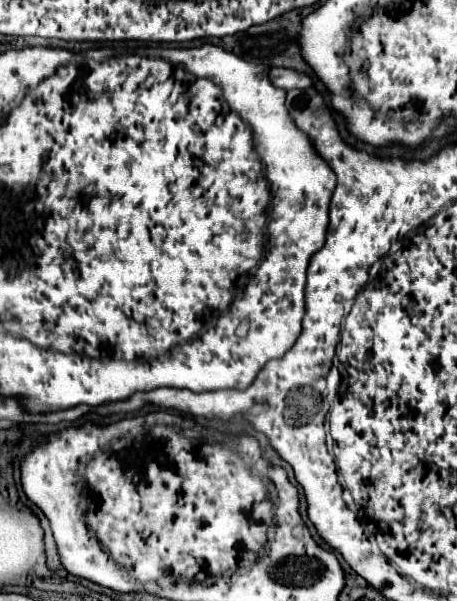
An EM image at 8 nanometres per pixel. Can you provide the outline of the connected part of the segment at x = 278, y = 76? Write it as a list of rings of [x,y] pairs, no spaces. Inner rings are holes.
[[[273,67],[269,77],[271,77],[271,83],[275,87],[285,89],[285,91],[289,91],[289,89],[305,89],[305,87],[313,85],[313,79],[309,75],[299,73],[295,69],[277,69],[277,67]]]

